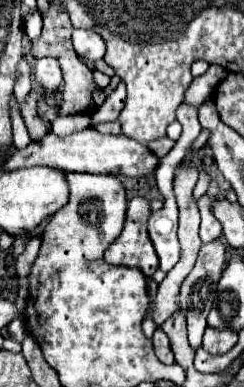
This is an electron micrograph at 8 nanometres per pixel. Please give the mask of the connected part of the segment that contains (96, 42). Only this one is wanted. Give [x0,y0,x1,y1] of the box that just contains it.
[73,30,105,62]

